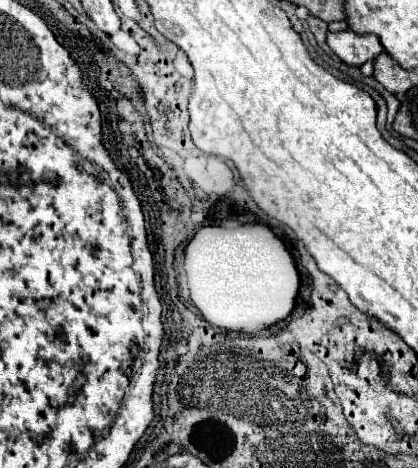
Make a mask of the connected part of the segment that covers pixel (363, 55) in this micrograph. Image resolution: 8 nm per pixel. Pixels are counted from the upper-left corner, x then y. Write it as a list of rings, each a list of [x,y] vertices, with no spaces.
[[[350,29],[338,31],[338,33],[328,31],[326,43],[344,63],[356,65],[356,67],[360,67],[366,61],[372,61],[372,57],[384,51],[378,37],[374,37],[372,33],[358,35]]]

